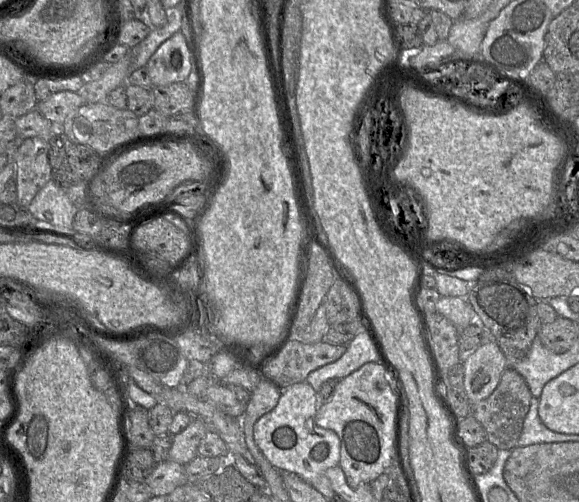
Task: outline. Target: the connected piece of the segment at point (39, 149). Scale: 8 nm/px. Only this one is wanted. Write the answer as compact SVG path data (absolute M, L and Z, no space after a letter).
M47 138L18 139L16 145L17 203L27 207L36 194L52 179Z

